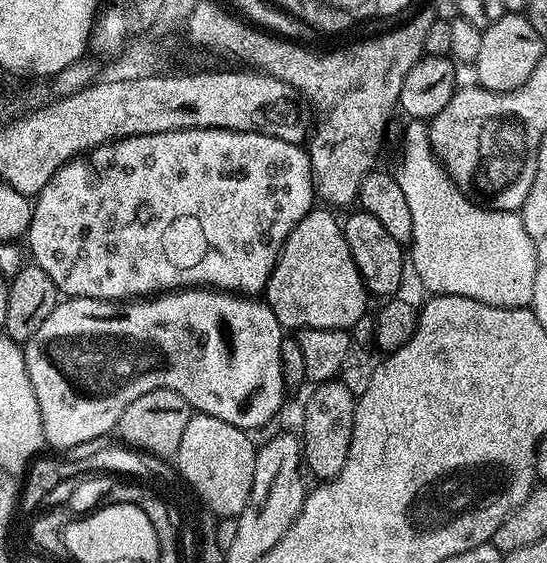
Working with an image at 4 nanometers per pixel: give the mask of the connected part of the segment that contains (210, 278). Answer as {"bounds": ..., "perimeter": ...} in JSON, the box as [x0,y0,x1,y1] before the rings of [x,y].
{"bounds":[26,128,313,301],"perimeter":[[[222,128],[158,132],[118,138],[115,142],[89,150],[79,158],[72,158],[65,166],[58,168],[58,172],[54,172],[52,179],[35,195],[26,243],[28,242],[29,248],[32,249],[31,261],[43,268],[50,280],[54,280],[57,291],[65,297],[125,301],[154,296],[173,288],[215,288],[239,292],[245,296],[256,296],[267,287],[288,233],[313,208],[312,165],[308,159],[308,151],[303,145],[278,140],[265,134]]]}

